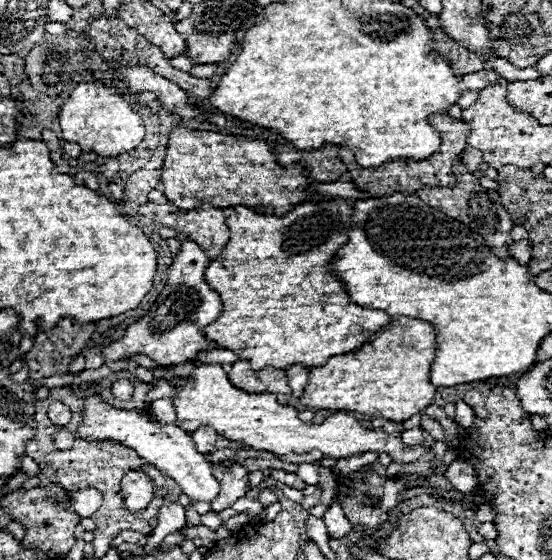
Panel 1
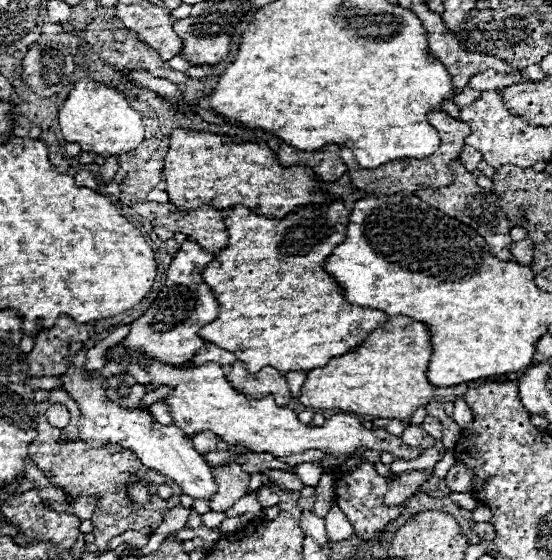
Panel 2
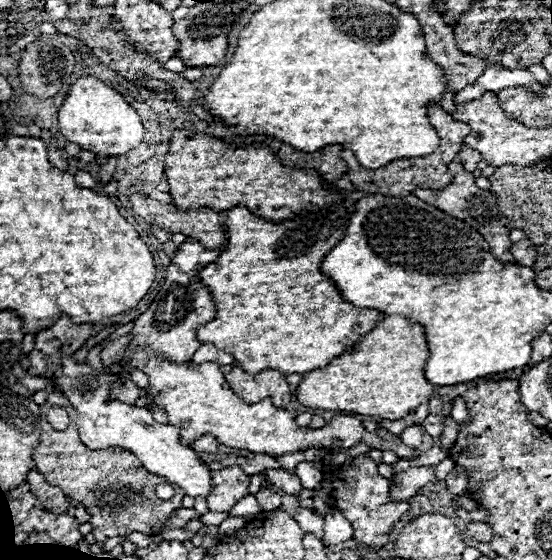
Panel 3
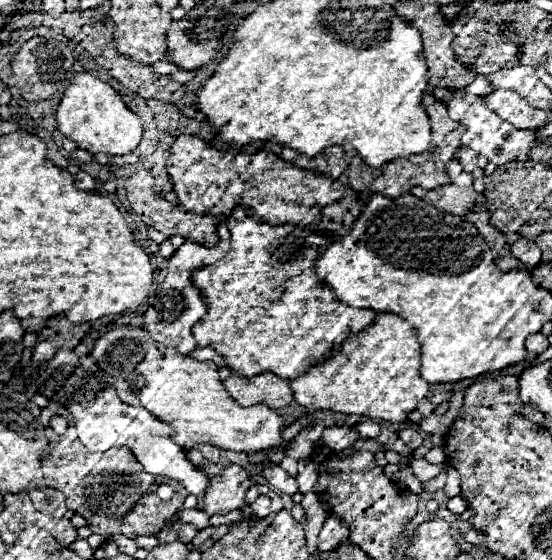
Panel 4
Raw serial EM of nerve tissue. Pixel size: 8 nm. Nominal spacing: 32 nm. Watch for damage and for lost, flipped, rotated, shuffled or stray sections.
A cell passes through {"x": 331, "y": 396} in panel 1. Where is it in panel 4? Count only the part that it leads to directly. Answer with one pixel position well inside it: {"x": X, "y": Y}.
{"x": 375, "y": 375}

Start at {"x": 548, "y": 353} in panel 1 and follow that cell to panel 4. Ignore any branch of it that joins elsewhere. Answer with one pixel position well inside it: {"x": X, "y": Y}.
{"x": 536, "y": 344}

